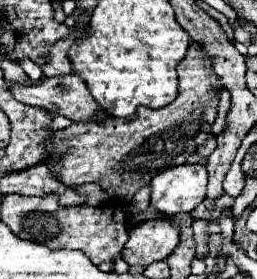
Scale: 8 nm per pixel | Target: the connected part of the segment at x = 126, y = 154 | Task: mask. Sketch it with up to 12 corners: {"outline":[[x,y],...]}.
{"outline":[[191,44],[179,94],[133,118],[73,122],[45,140],[65,186],[131,202],[187,162],[213,124],[213,58]]}

